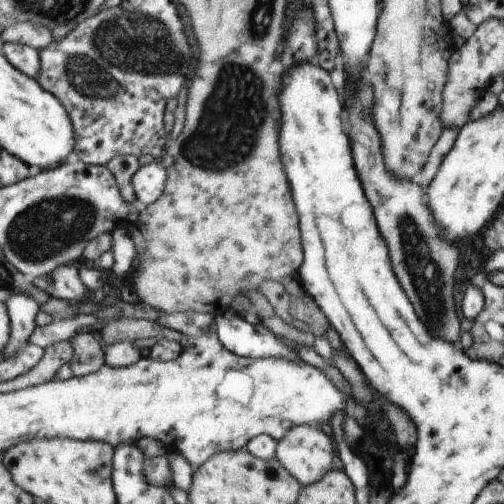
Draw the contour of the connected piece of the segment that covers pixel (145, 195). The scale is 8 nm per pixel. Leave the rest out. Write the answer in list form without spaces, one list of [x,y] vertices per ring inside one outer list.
[[[161,162],[143,165],[133,177],[133,186],[138,202],[144,206],[153,204],[165,192],[168,169]]]

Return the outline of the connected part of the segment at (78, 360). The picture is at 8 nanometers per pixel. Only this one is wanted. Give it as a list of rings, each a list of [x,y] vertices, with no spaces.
[[[77,333],[71,338],[74,356],[70,362],[73,376],[87,376],[106,365],[106,349],[100,336],[94,333]]]

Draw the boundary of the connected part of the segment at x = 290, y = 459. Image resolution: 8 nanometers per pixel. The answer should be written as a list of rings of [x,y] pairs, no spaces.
[[[295,426],[279,440],[276,458],[305,487],[325,478],[333,470],[335,448],[333,440],[323,432],[323,426]]]

